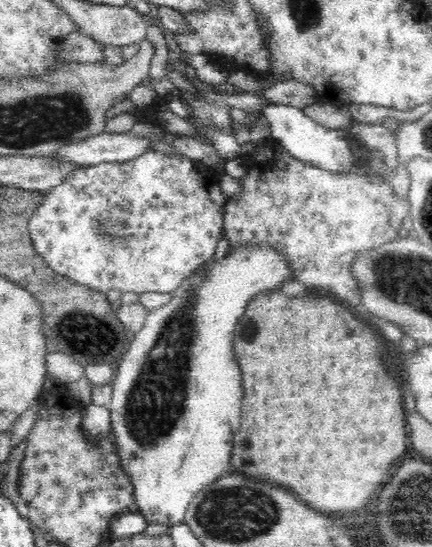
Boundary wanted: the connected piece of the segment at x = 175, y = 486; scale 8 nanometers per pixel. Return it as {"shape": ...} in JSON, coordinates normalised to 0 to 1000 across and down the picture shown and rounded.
{"shape":[[[563,448],[553,455],[535,455],[516,473],[491,481],[481,490],[470,492],[470,484],[461,484],[442,503],[433,503],[424,510],[424,517],[396,532],[398,548],[375,558],[370,563],[354,567],[340,576],[326,605],[317,605],[301,616],[294,642],[280,653],[280,667],[275,667],[271,686],[262,700],[262,720],[257,726],[257,740],[252,742],[257,759],[257,793],[255,803],[269,812],[275,823],[275,841],[280,841],[280,856],[303,874],[308,885],[308,905],[319,927],[319,938],[331,941],[340,951],[340,958],[373,958],[398,963],[426,958],[428,938],[444,912],[479,890],[486,883],[498,883],[516,868],[516,857],[535,848],[539,801],[553,786],[558,773],[558,729],[563,729],[563,707],[558,707],[558,675],[553,675],[546,653],[539,645],[542,598],[565,574],[567,563],[581,547],[595,537],[627,534],[646,528],[671,528],[678,519],[676,492],[662,481],[657,470],[646,466],[634,455],[620,448],[595,448],[595,452],[576,452]]]}

